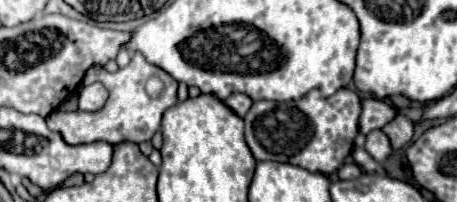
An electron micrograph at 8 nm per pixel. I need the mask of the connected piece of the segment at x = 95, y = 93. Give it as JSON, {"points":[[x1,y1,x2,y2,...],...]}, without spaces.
{"points":[[94,82,90,86,84,86,80,90,80,110,86,110,86,112,100,110,104,106,106,98,108,98,108,90,104,88,102,82]]}

